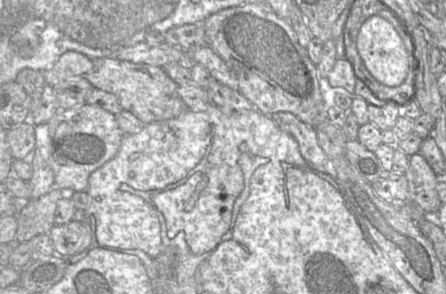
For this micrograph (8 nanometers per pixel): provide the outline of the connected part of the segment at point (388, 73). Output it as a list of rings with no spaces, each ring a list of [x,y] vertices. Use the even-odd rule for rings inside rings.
[[[378,15],[367,18],[357,36],[357,50],[365,67],[378,82],[390,87],[403,83],[409,71],[409,54],[401,36],[389,21]]]

